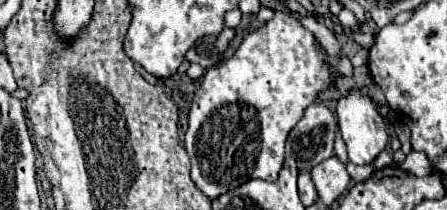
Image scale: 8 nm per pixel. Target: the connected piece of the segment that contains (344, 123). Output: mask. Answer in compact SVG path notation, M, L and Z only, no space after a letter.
M353 90L349 96L341 98L337 104L337 120L339 120L339 132L347 144L349 160L357 166L371 164L389 144L389 136L385 132L385 124L381 114L377 112L377 106L371 102L369 96L363 96L359 90Z

